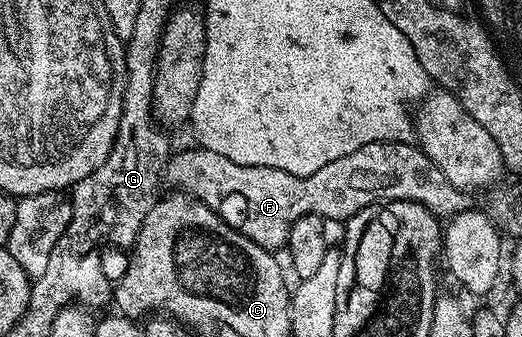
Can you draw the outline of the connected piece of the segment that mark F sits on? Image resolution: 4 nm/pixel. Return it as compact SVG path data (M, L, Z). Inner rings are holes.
M383 140L377 144L367 144L354 154L346 154L342 158L334 158L322 170L309 176L296 176L287 168L267 168L266 166L242 166L238 162L230 162L222 154L214 154L214 150L206 150L199 146L191 146L185 152L171 157L166 169L166 180L173 184L185 196L201 200L214 214L222 217L234 230L238 230L250 242L269 250L283 249L288 242L288 232L292 224L304 215L320 215L325 221L340 220L346 222L354 214L358 214L366 206L379 204L385 200L409 200L426 206L437 218L451 218L457 212L469 207L467 191L455 188L454 185L438 170L438 166L419 147L412 142L389 142Z

